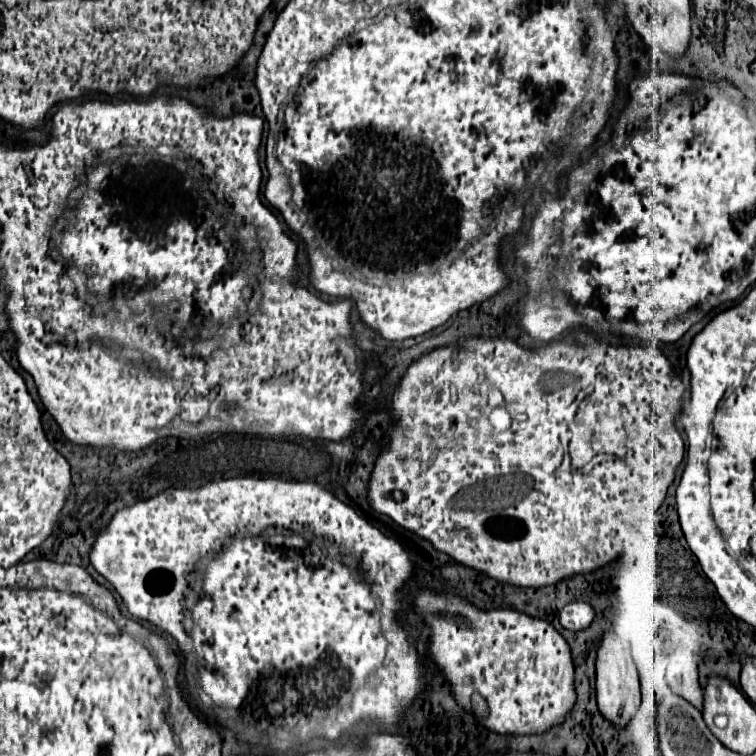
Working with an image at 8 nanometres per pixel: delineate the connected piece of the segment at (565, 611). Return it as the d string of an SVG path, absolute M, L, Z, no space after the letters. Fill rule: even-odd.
M572 602L562 608L560 612L560 624L568 630L584 630L588 628L596 618L596 612L586 602Z

